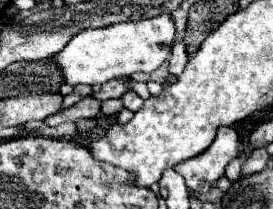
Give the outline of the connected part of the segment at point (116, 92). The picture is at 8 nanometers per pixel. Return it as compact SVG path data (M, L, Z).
M122 78L122 80L108 80L106 84L102 84L102 88L100 88L100 92L98 94L92 94L94 98L98 98L98 100L108 100L108 98L120 98L126 90L128 90L128 86L126 86L126 82L128 82L130 78Z

